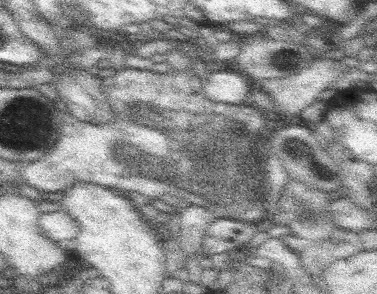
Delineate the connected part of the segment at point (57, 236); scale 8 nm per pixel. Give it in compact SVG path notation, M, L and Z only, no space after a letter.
M66 209L42 213L39 223L44 236L58 243L63 240L75 240L76 234L80 232L80 223Z

